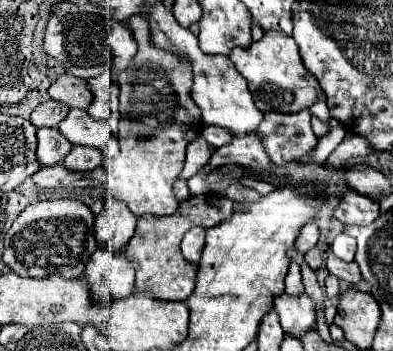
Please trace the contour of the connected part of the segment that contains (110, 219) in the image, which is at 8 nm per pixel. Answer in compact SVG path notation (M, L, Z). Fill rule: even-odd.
M107 196L103 212L95 220L97 242L115 252L121 252L135 234L135 224L137 216L123 202Z

